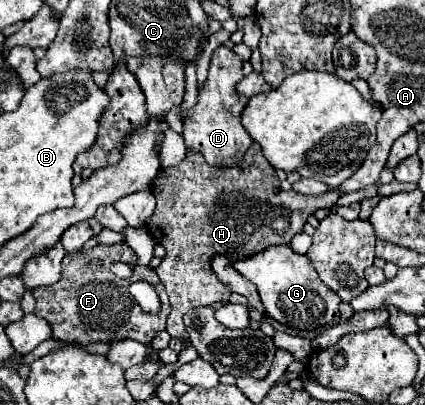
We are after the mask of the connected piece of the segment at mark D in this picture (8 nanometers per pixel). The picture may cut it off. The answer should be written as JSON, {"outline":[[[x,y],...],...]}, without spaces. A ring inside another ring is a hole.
{"outline":[[[217,47],[211,57],[211,67],[203,89],[199,89],[199,101],[187,111],[183,121],[183,139],[187,149],[199,151],[209,165],[233,167],[245,157],[245,151],[253,143],[241,123],[241,113],[247,99],[235,91],[235,85],[243,79],[243,61],[227,47]]]}

